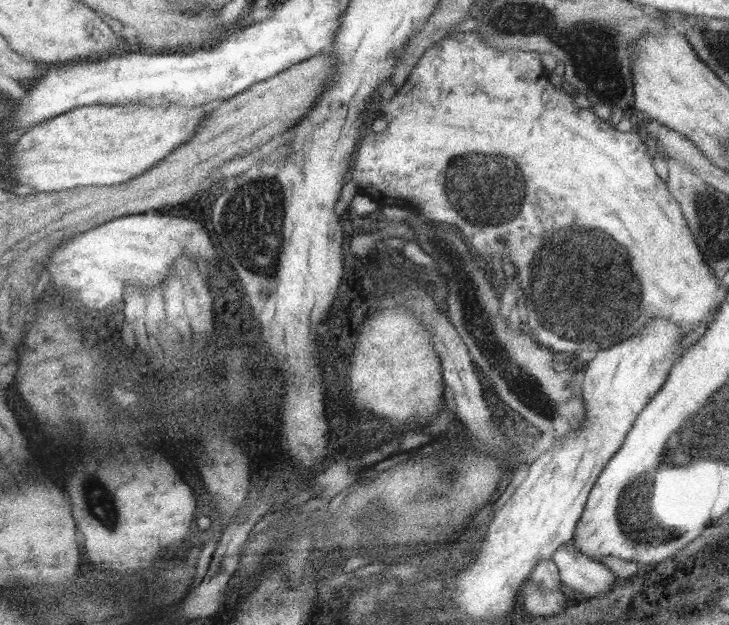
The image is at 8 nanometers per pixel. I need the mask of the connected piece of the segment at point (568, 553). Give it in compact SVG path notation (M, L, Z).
M571 541L559 546L550 559L558 568L560 581L573 590L577 590L581 598L601 598L609 594L615 576L599 562L578 552Z

